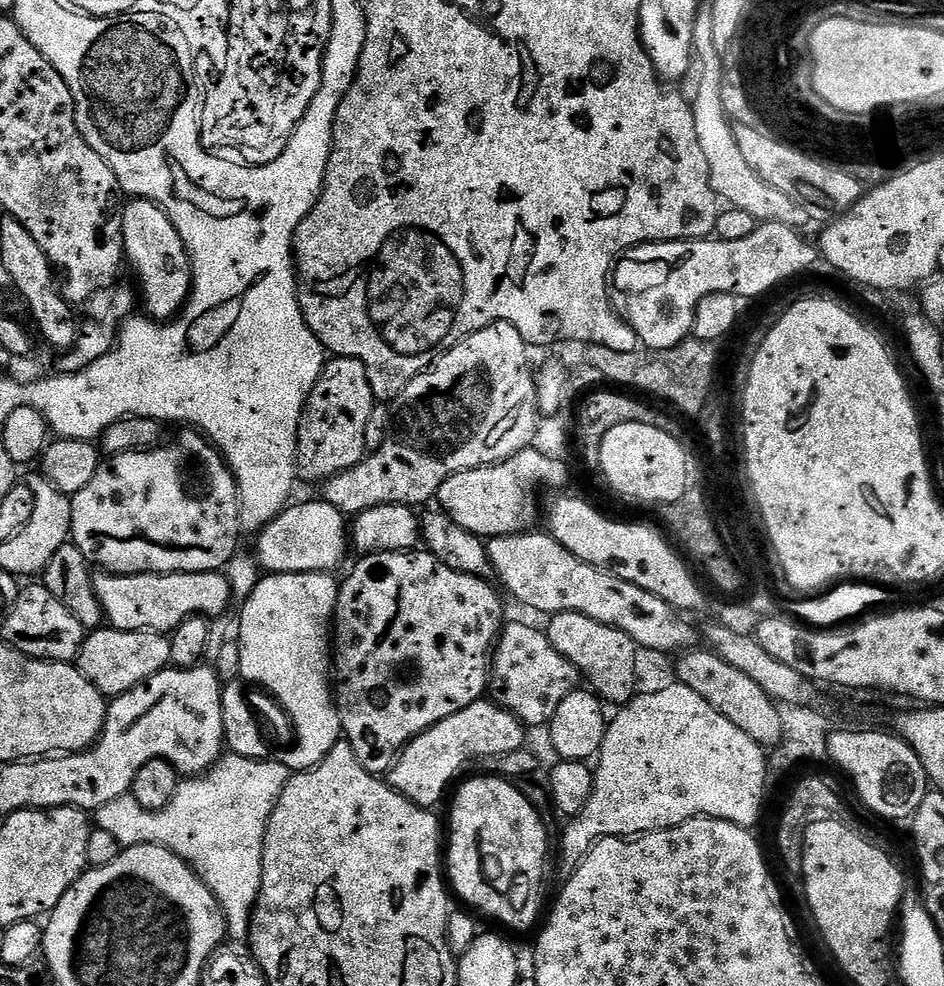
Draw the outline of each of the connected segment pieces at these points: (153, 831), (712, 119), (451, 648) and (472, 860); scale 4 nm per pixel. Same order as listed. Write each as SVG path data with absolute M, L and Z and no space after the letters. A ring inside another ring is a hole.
M225 754L211 770L203 776L181 779L178 790L162 810L151 812L142 806L131 794L114 798L106 806L95 809L95 827L106 830L118 838L121 849L133 848L139 844L153 844L170 850L192 867L200 881L214 894L224 911L226 932L233 941L244 942L252 930L252 913L256 911L256 899L260 896L262 874L264 873L264 835L278 798L286 786L290 770L279 758L255 760Z
M701 3L700 12L696 15L692 51L694 53L694 76L697 76L696 97L693 95L690 100L692 113L694 114L694 130L698 130L698 142L702 146L702 154L706 154L706 166L710 166L712 188L716 192L717 197L725 205L737 208L738 210L746 210L746 214L754 214L757 222L785 224L797 230L803 229L803 224L807 225L809 223L806 210L802 210L802 206L798 206L798 202L794 202L794 198L789 198L786 194L782 194L782 190L774 190L774 186L770 186L770 182L762 182L762 178L758 178L758 174L754 170L750 170L748 156L743 148L740 147L740 143L736 141L736 128L722 106L725 57L722 55L720 48L715 45L714 10L711 3Z
M427 550L413 552L379 552L373 556L361 555L360 561L352 568L352 573L340 584L340 593L336 599L334 617L334 695L336 708L340 711L340 726L343 735L354 750L358 762L373 774L388 774L396 765L404 747L418 734L422 734L430 726L458 714L458 710L466 710L474 702L485 699L490 688L490 669L497 639L506 623L504 604L500 596L488 585L487 579L470 574L462 574L458 570L450 570L438 558L434 558Z
M476 776L458 788L455 789L456 801L452 804L452 837L446 840L446 880L451 891L455 895L457 892L469 904L465 904L469 909L477 913L485 912L490 919L516 932L528 932L532 927L535 929L541 919L544 867L548 864L545 817L534 806L530 806L515 783L499 780L496 776Z

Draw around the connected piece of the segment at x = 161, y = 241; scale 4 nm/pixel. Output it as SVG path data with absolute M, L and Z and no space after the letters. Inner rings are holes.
M140 197L125 203L122 226L124 254L140 279L140 292L144 295L143 311L157 322L175 320L192 295L192 260L182 242L182 234L178 234L174 222L170 222L159 204Z

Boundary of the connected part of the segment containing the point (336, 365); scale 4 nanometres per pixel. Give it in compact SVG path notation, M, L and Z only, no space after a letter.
M345 356L332 358L314 386L300 417L296 443L296 475L301 481L323 482L350 470L364 459L368 448L368 423L372 420L374 397L368 371L362 362Z

